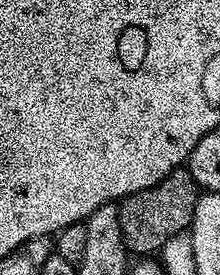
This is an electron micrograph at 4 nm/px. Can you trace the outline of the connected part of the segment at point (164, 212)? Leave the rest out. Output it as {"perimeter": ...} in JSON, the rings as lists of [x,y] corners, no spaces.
{"perimeter":[[[185,169],[169,173],[157,185],[128,195],[118,204],[121,217],[121,237],[128,252],[135,257],[154,256],[169,241],[169,237],[184,234],[193,221],[193,209],[197,205],[201,189]]]}

